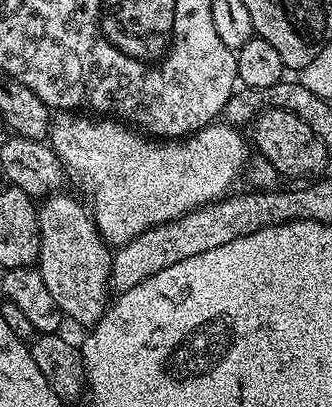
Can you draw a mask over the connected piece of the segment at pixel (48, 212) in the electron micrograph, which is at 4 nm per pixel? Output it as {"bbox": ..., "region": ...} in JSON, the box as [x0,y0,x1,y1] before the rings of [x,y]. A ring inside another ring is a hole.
{"bbox":[37,190,112,326],"region":[[[56,190],[44,197],[38,205],[37,226],[39,227],[39,258],[37,267],[41,278],[45,278],[45,287],[56,300],[57,306],[63,311],[68,321],[76,320],[79,324],[94,326],[109,307],[107,292],[111,278],[112,249],[99,233],[94,219],[86,207],[83,208],[71,196],[66,196],[63,190]]]}

